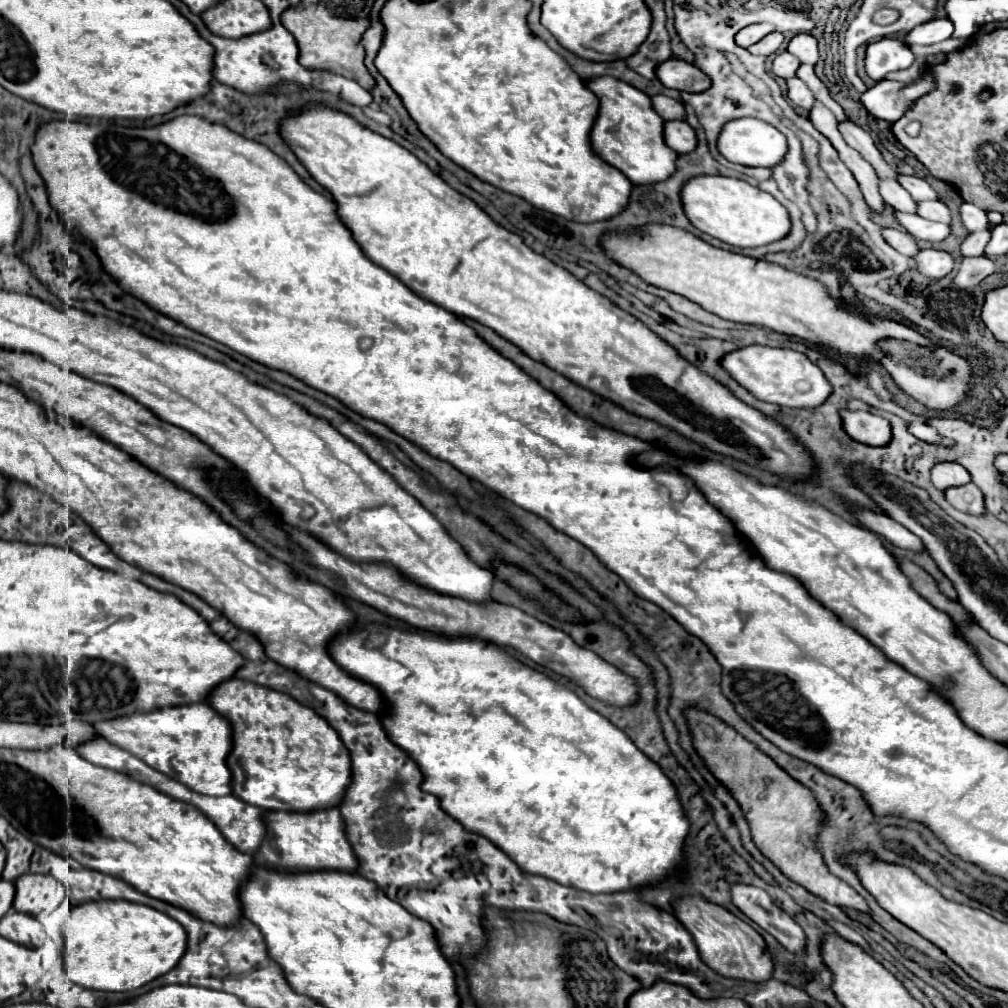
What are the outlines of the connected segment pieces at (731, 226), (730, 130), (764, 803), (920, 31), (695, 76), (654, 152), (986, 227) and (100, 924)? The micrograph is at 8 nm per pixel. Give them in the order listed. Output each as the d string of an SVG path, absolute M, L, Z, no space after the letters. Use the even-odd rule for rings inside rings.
M702 176L698 180L690 180L684 186L684 210L700 232L706 232L736 248L772 244L786 238L792 228L790 214L774 196L738 178Z
M744 118L744 120L730 120L728 124L724 124L718 136L718 150L726 160L736 164L774 168L784 162L784 156L788 152L788 142L786 142L786 136L774 126L756 118Z
M692 710L686 714L686 718L694 736L694 748L704 758L708 770L738 800L750 824L752 840L760 852L772 860L772 864L776 864L784 876L804 886L820 900L838 908L852 908L870 914L864 898L850 884L834 876L822 858L818 834L824 826L824 814L820 812L820 804L814 794L804 784L788 776L770 756L764 756L752 742L744 740L734 728L728 728L714 716Z
M936 18L930 20L922 26L916 26L904 36L904 44L914 46L914 44L936 44L952 36L952 22L946 18Z
M666 60L656 70L658 80L666 88L674 88L680 92L704 92L712 86L712 80L694 64L684 60Z
M612 76L594 78L588 82L588 86L600 100L600 112L590 134L592 148L598 152L598 156L622 170L634 184L654 186L666 182L676 172L678 152L666 146L664 120L660 120L652 108L652 100L638 88Z
M964 202L964 204L960 206L960 214L962 214L962 222L964 222L964 226L966 226L968 230L972 230L972 232L976 232L976 230L990 232L992 224L990 224L990 220L988 220L986 210L982 210L982 208L974 206L974 204Z
M92 900L72 906L62 934L64 970L74 984L88 990L136 990L170 972L186 951L186 931L176 920L128 900Z

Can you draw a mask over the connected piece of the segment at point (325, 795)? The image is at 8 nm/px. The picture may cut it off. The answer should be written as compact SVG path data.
M238 678L220 684L220 688L208 696L208 704L232 720L234 746L228 756L228 768L232 772L232 790L236 798L270 812L316 812L342 804L346 788L352 782L350 756L344 744L340 744L340 736L336 736L330 724L322 716L316 716L312 708L282 692L272 692L270 688L260 688Z

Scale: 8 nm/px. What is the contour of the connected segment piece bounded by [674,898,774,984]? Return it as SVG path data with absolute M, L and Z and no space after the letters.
M682 898L674 904L676 918L688 928L698 946L700 958L720 976L748 982L768 982L774 976L774 962L766 948L764 938L746 922L724 910L722 906L710 904L702 898Z

